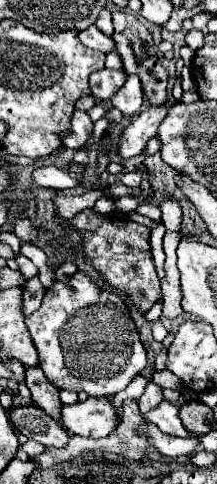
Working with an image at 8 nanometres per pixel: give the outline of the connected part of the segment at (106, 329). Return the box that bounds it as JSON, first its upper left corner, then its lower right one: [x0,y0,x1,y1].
[27,273,147,397]

